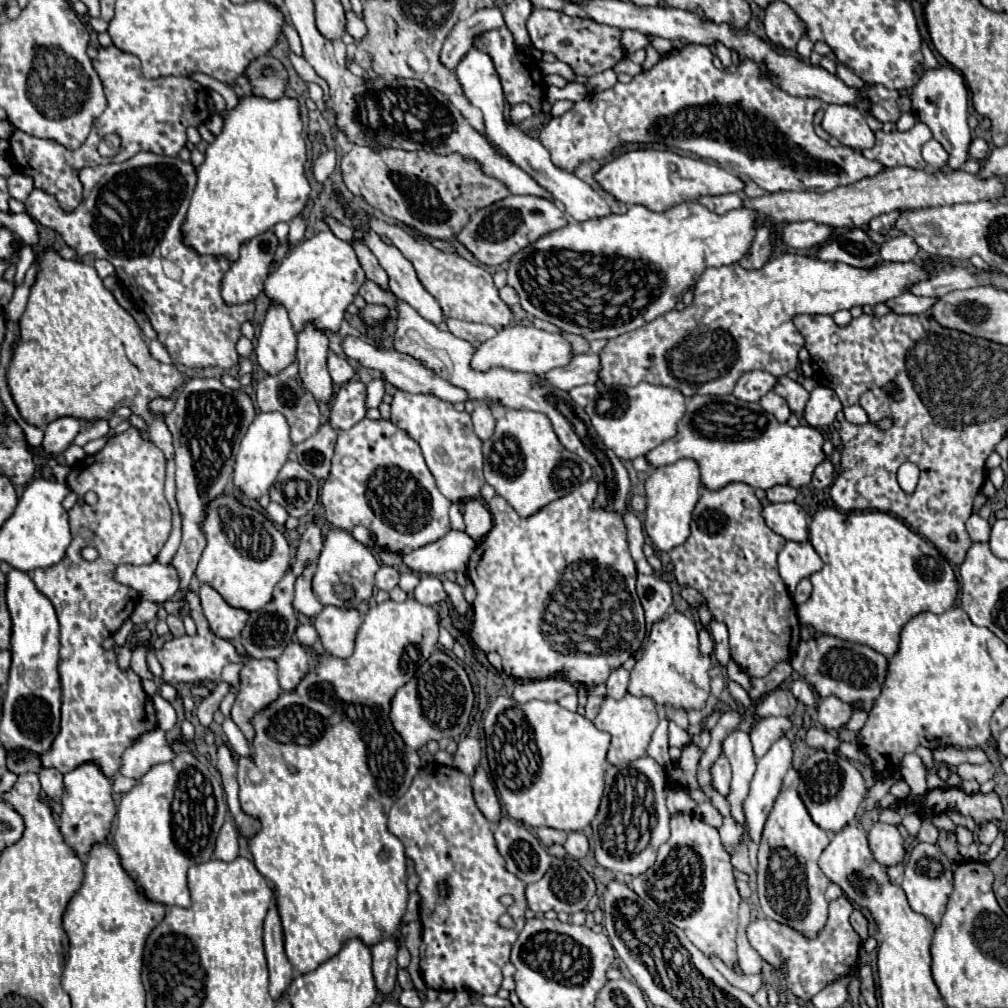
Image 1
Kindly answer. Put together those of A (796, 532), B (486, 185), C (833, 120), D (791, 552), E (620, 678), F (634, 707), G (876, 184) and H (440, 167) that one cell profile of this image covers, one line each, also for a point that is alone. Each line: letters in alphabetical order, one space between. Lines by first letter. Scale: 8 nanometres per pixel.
A
B H
C
D
E
F
G

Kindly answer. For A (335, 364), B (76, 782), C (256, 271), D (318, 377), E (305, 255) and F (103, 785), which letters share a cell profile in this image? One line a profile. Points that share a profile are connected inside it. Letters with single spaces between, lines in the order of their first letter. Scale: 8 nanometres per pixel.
A
B F
C
D
E

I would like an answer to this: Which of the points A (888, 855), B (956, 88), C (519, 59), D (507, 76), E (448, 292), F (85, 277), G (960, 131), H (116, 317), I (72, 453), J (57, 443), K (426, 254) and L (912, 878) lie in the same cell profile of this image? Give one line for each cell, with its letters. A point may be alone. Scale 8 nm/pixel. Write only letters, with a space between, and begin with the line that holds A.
A
B G
C D
E K
F H
I
J
L

